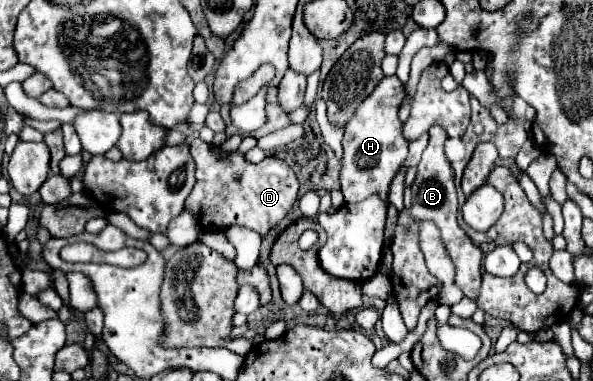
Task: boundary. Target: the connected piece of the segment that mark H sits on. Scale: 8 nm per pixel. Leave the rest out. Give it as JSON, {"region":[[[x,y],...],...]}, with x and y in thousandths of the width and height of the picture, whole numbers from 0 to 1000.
{"region":[[[668,197],[649,199],[587,318],[577,365],[580,412],[573,428],[573,486],[583,533],[607,533],[624,512],[644,512],[644,528],[654,538],[654,486],[688,407],[688,375],[678,360],[678,318],[671,312],[678,260],[681,223]]]}

